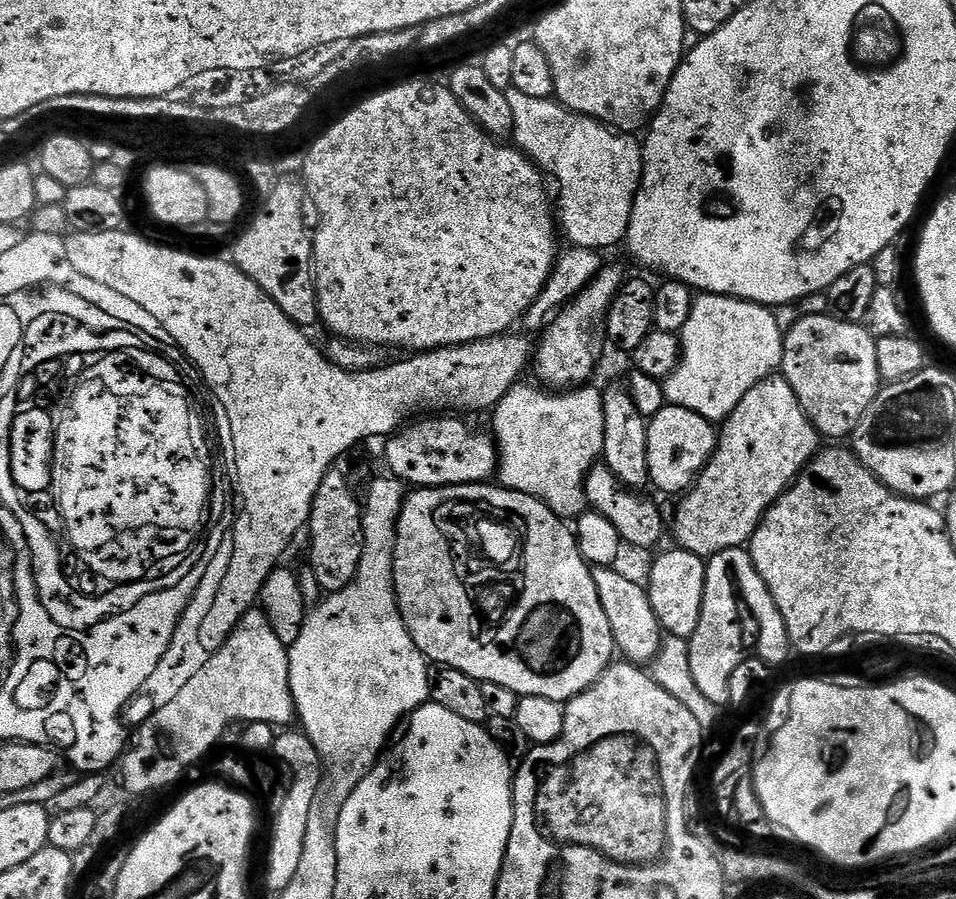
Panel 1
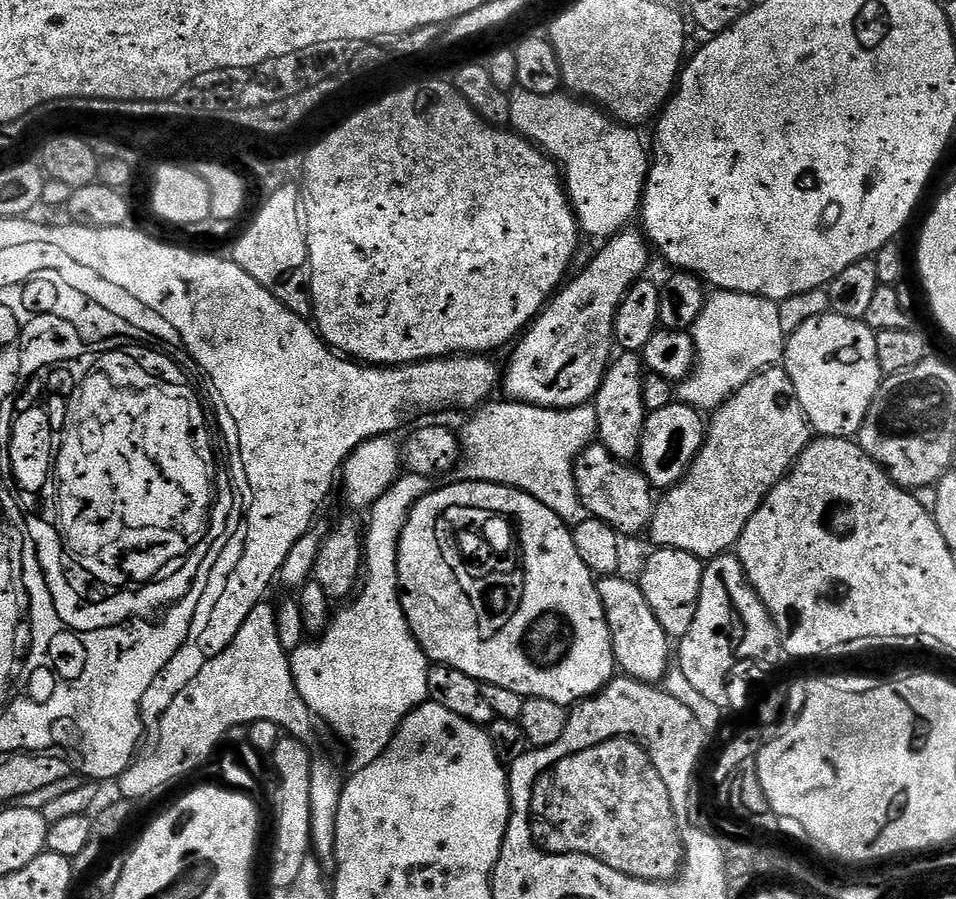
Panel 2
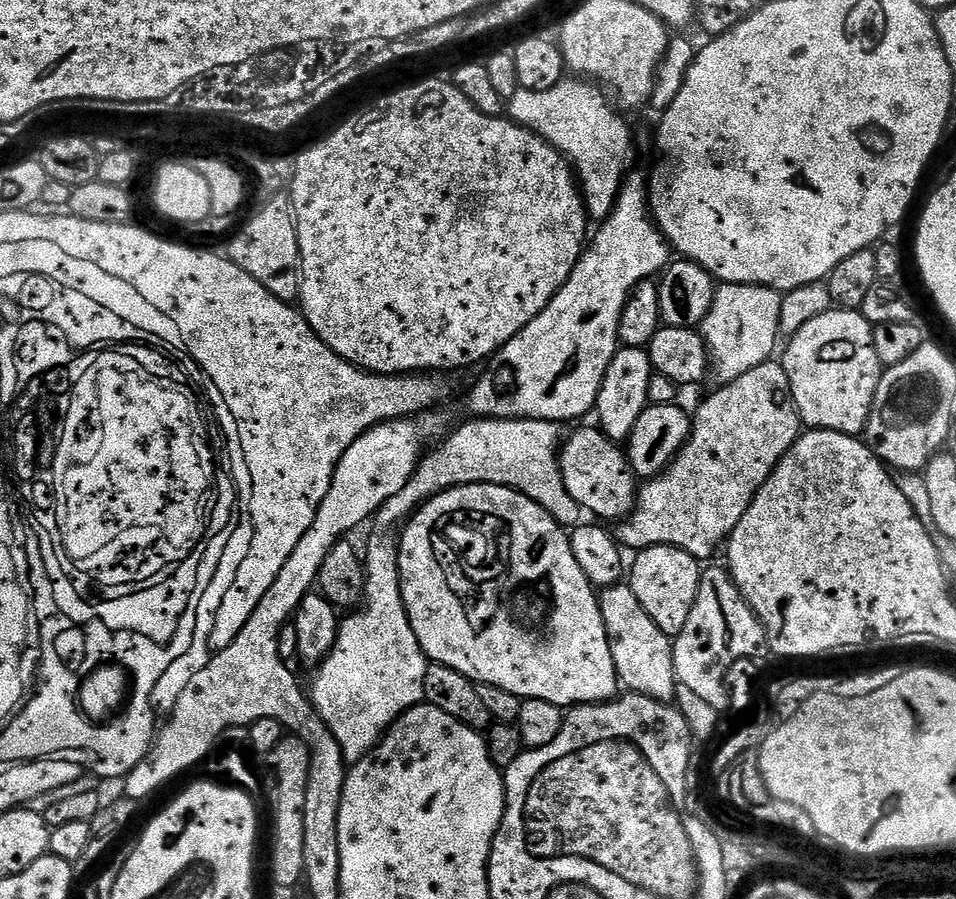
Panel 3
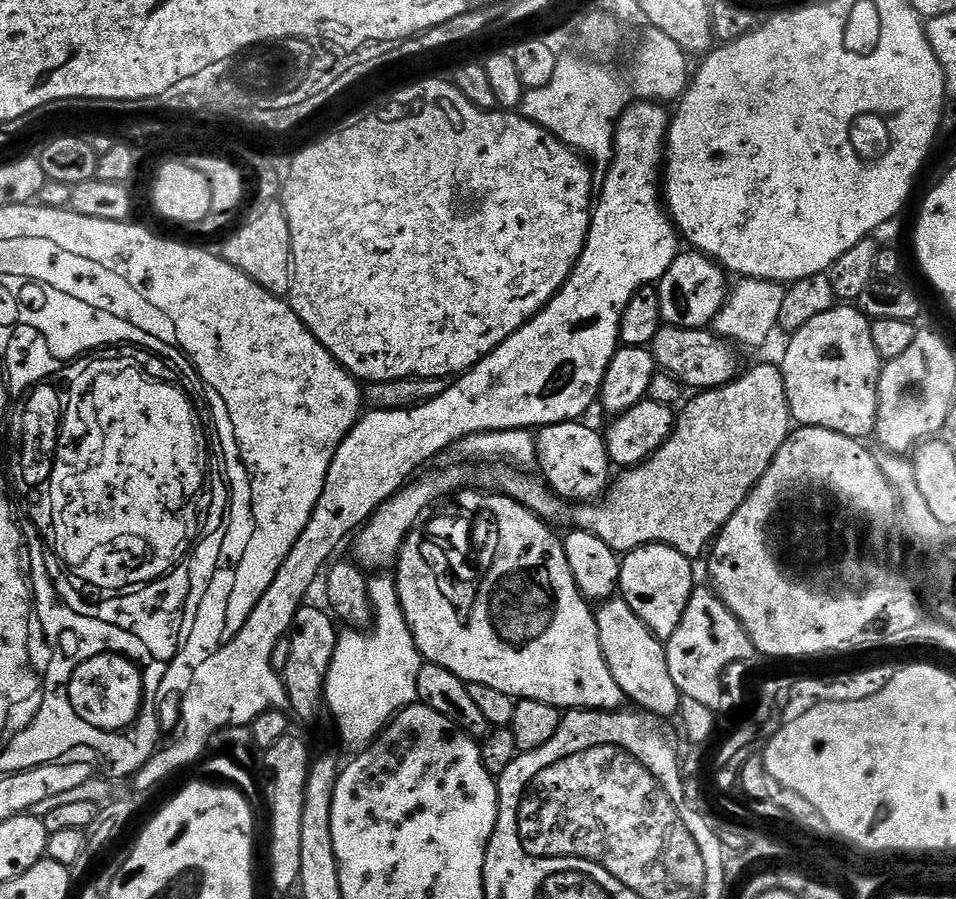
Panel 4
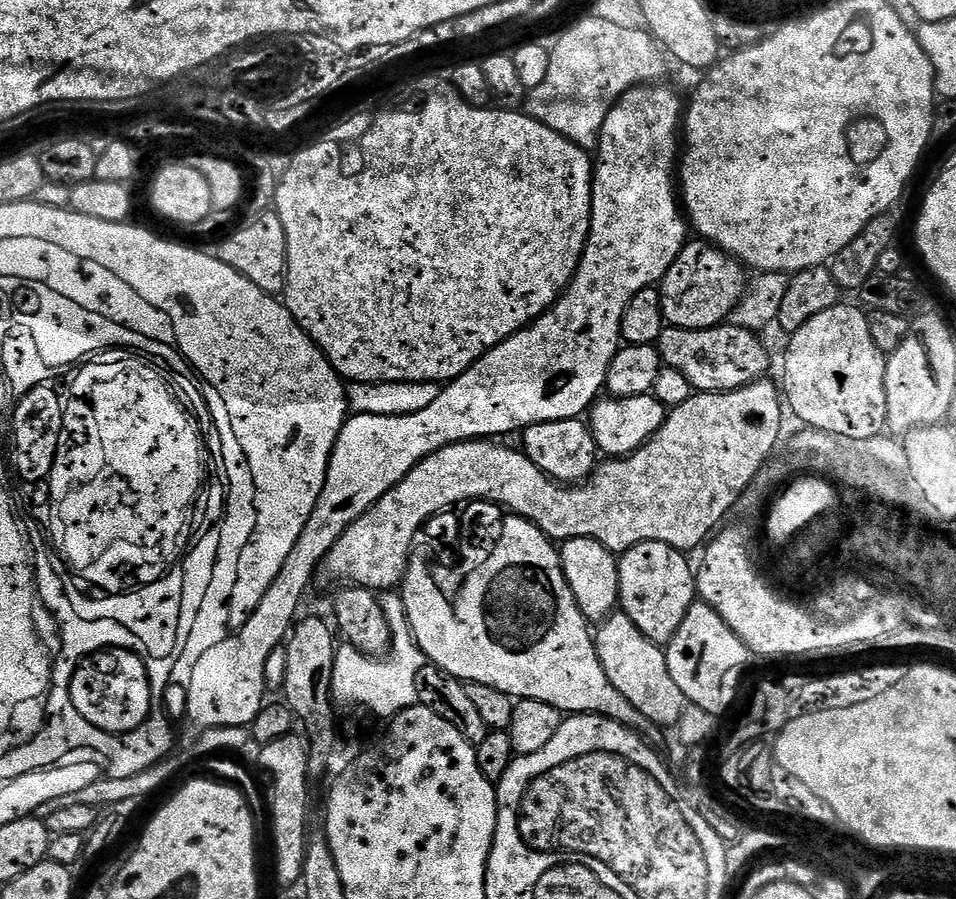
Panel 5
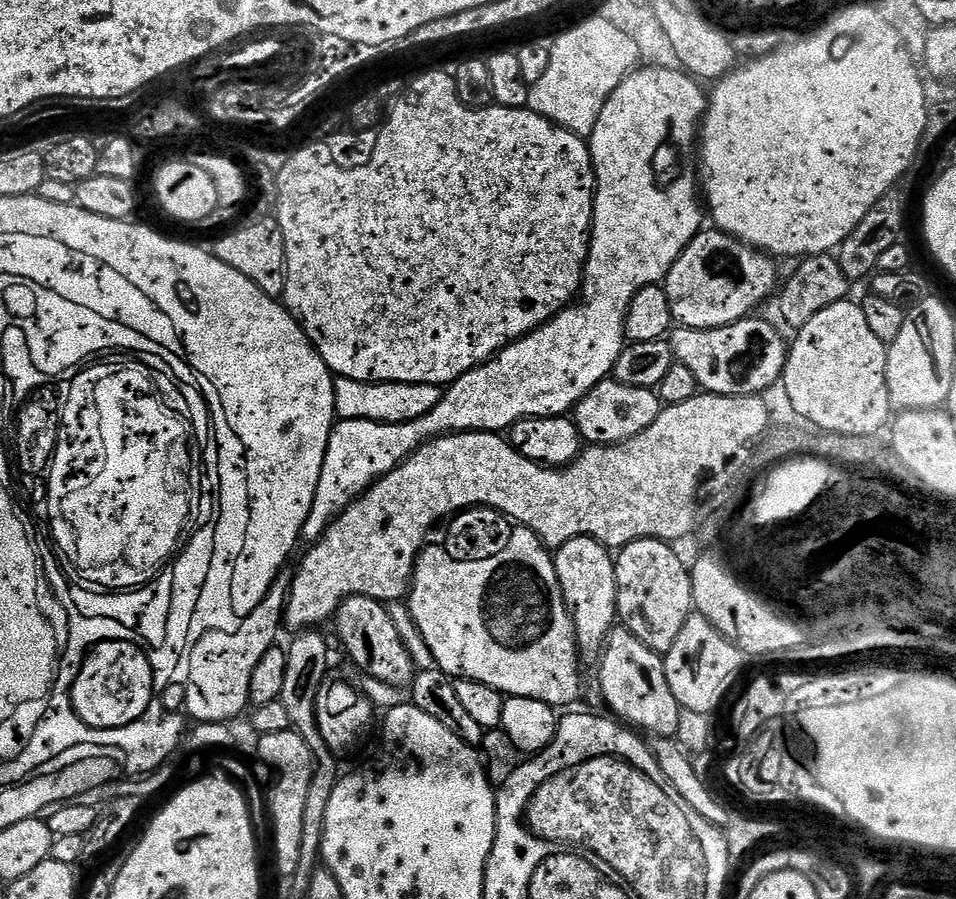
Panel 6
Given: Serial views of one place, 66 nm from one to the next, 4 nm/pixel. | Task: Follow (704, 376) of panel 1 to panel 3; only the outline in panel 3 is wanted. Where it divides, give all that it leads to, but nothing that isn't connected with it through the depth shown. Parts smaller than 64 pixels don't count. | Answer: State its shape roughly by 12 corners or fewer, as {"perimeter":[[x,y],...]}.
{"perimeter":[[720,284],[698,331],[721,385],[773,359],[781,293]]}

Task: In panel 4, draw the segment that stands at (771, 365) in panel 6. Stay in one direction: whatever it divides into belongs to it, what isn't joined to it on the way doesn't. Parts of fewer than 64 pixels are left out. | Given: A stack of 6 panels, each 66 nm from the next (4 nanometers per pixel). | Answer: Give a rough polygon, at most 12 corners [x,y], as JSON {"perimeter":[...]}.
{"perimeter":[[662,326],[657,369],[692,390],[721,388],[741,353],[712,330]]}

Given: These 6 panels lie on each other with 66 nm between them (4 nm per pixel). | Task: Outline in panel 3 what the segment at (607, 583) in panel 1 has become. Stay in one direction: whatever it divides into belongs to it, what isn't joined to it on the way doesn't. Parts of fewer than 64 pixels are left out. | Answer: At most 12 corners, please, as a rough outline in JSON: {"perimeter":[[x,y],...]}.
{"perimeter":[[621,582],[599,597],[617,681],[671,701],[673,637]]}

